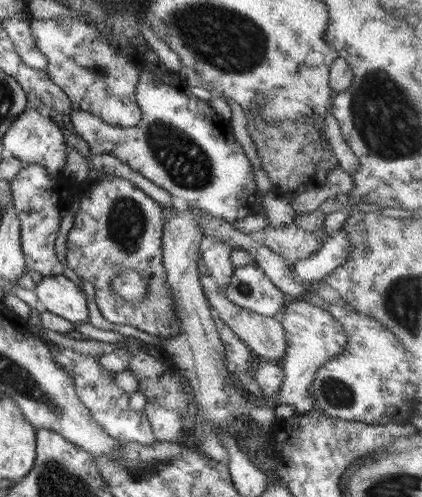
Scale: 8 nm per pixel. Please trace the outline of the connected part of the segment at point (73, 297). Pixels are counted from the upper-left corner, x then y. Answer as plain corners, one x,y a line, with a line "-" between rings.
63,274
43,277
34,292
46,310
75,324
89,321
85,293

